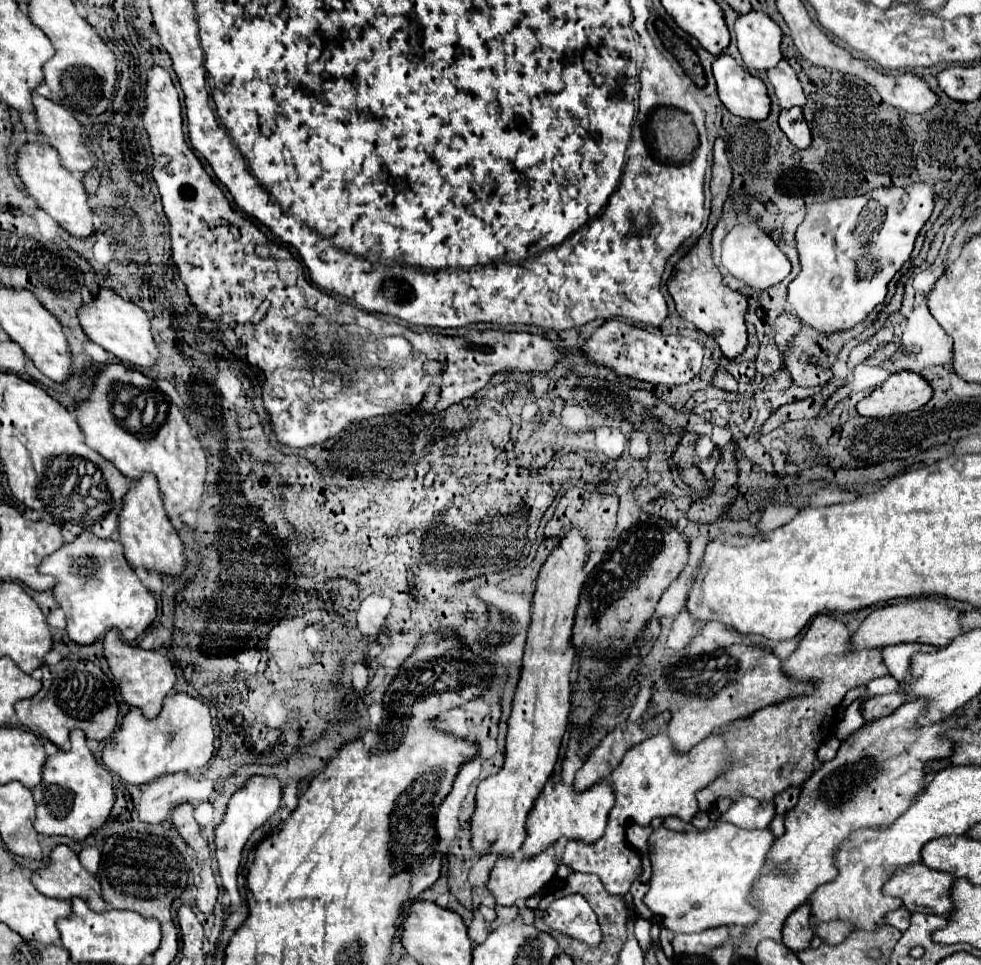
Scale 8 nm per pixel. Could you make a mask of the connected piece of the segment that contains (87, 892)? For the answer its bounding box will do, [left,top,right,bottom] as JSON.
[32,845,106,911]

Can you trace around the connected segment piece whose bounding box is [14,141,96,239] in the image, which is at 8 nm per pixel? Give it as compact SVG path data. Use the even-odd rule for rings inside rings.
M26 143L16 161L16 173L20 175L22 183L26 185L28 195L32 195L40 209L44 209L52 219L56 219L70 235L74 237L90 237L96 231L96 215L88 207L88 193L84 183L72 175L68 169L62 167L58 151L54 151L48 143Z

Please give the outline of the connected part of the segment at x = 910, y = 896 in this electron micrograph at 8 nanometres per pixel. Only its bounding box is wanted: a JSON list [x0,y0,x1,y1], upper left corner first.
[884,863,954,915]

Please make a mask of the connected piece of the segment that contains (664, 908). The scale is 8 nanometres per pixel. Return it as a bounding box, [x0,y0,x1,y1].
[644,821,776,933]

